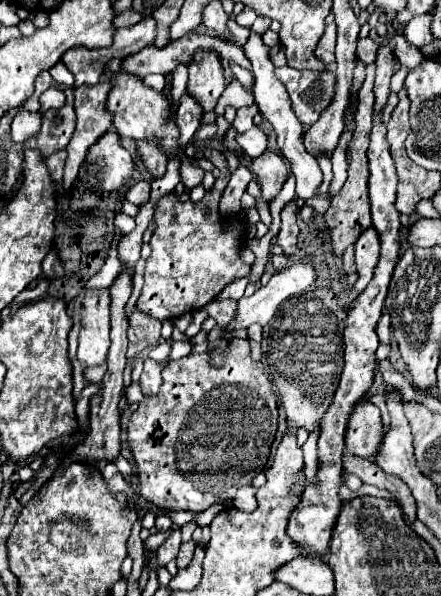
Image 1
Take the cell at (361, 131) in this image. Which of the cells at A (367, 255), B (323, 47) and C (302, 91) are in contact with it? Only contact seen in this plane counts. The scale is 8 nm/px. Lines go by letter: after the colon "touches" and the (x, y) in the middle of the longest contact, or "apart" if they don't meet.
A: touches (361, 233)
B: apart
C: apart

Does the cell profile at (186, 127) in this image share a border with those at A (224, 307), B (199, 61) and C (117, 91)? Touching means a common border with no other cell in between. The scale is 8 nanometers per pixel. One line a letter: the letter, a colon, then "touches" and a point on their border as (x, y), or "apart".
A: apart
B: touches (196, 100)
C: touches (178, 134)

